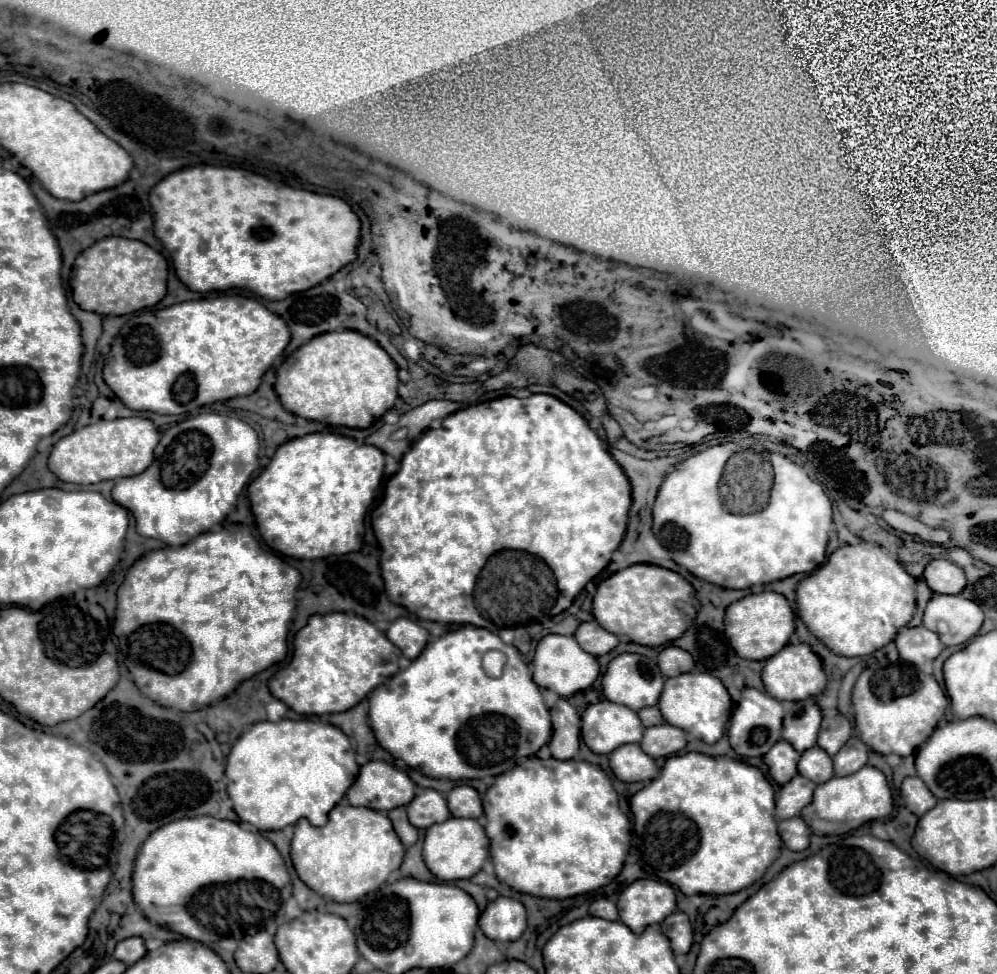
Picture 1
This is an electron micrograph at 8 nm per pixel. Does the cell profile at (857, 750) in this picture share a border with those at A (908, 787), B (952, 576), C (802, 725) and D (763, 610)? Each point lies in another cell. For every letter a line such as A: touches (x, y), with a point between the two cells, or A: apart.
A: apart
B: apart
C: apart
D: apart

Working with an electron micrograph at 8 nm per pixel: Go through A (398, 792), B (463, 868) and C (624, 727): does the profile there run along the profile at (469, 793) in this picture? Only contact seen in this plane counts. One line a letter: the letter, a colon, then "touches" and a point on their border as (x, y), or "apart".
A: apart
B: touches (466, 817)
C: apart

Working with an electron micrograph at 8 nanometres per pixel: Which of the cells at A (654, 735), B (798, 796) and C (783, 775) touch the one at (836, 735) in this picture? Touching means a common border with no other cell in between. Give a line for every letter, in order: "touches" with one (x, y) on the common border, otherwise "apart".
A: apart
B: apart
C: apart

